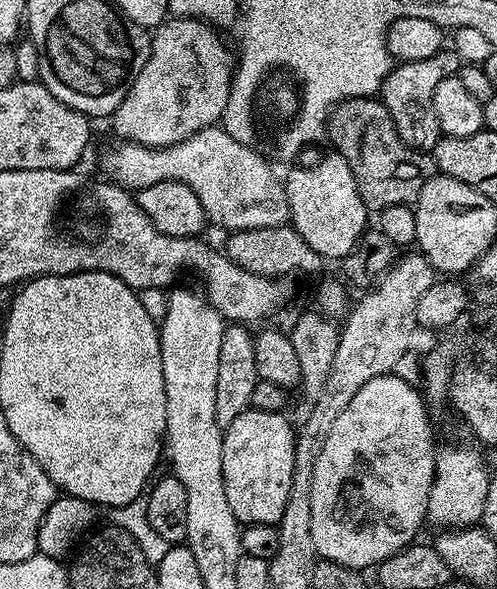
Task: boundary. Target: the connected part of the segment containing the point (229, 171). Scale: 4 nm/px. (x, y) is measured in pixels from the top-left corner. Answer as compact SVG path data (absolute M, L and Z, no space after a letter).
M217 125L215 127L207 127L202 129L198 133L194 133L186 141L181 143L175 143L169 147L144 147L141 143L129 143L127 141L121 142L119 144L120 148L109 157L108 160L104 163L104 171L109 180L119 185L119 187L125 189L139 189L142 187L149 187L154 185L158 181L182 181L186 185L190 185L194 189L194 193L198 197L198 201L202 201L204 206L204 211L208 214L209 224L215 225L217 223L220 227L225 227L225 232L231 233L234 231L253 231L254 229L266 229L267 227L283 227L289 222L288 217L288 193L285 187L285 184L282 182L281 176L280 179L276 176L276 171L255 151L255 146L249 145L247 143L240 143L234 137L230 137L230 133L224 131L223 126Z

